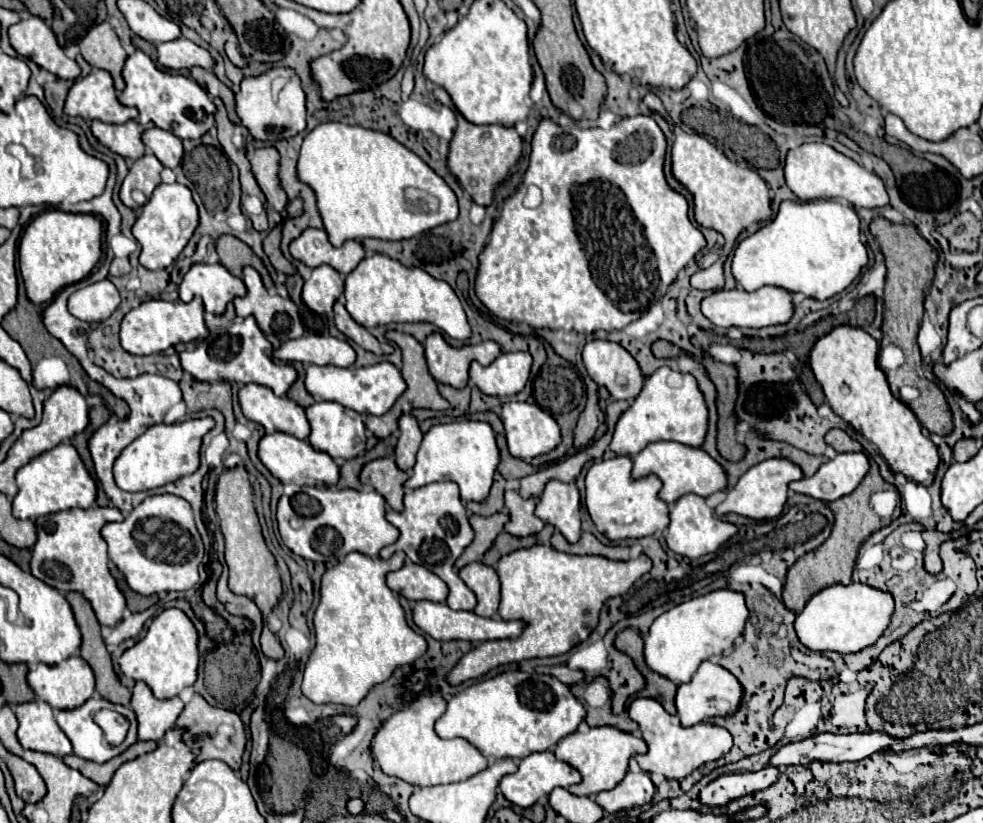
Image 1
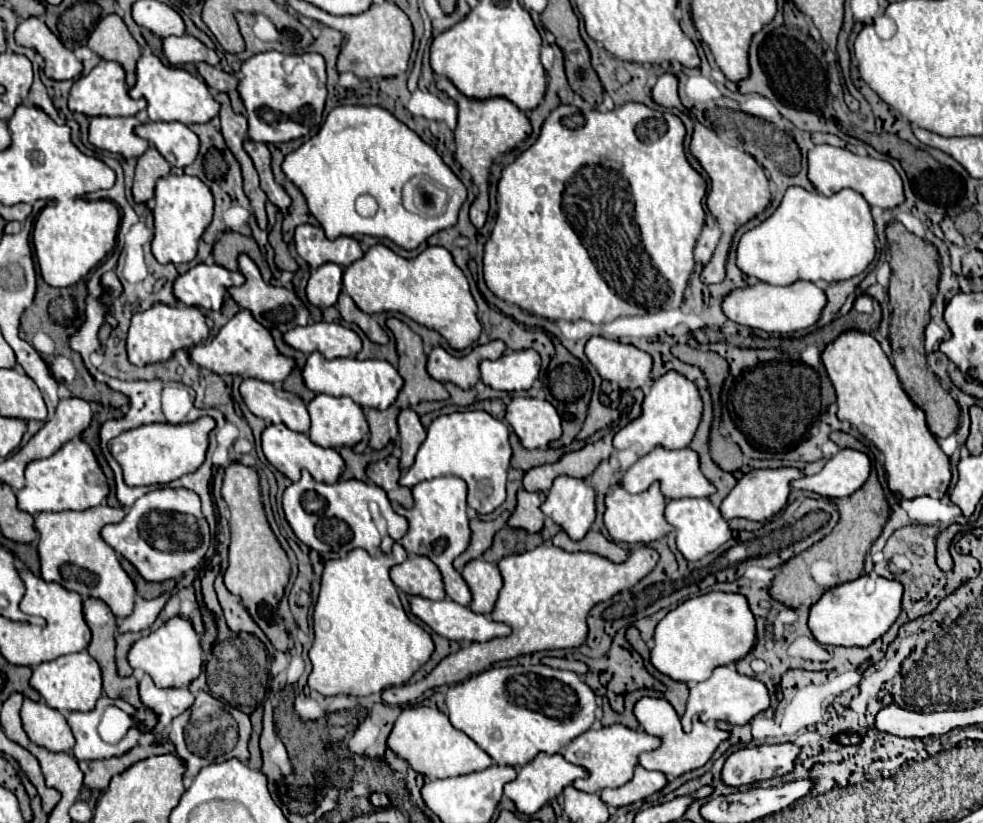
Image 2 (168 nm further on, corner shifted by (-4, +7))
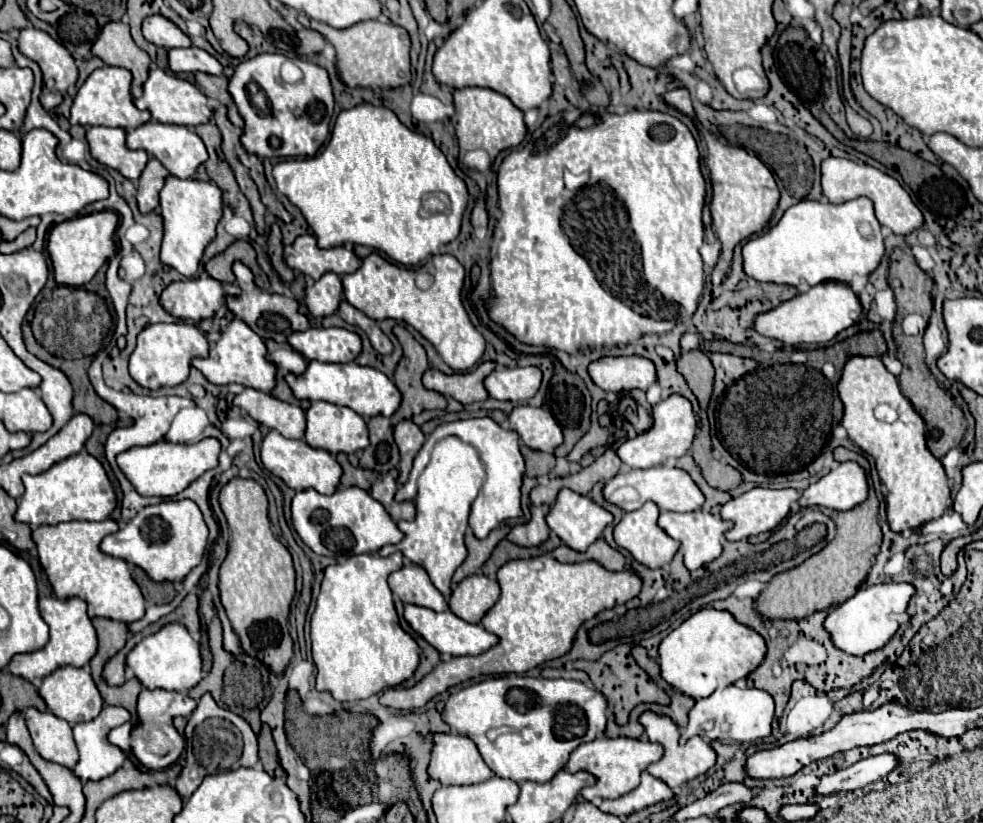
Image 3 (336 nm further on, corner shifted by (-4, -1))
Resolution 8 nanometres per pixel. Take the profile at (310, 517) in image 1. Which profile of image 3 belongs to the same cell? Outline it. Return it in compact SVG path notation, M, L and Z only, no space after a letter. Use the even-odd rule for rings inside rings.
M308 488L292 498L292 524L300 540L316 554L344 562L356 554L374 554L386 544L398 544L404 534L386 508L362 488L338 488L332 496Z

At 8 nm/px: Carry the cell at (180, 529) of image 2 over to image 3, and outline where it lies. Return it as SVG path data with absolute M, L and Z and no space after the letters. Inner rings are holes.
M164 500L142 508L124 528L106 536L100 550L142 568L154 582L182 580L196 568L208 544L208 528L202 512L192 500Z

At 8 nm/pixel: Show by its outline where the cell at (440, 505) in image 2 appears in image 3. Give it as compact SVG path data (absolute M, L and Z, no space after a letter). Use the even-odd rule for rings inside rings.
M444 438L432 450L432 460L418 478L418 496L416 504L416 518L414 520L400 520L398 528L406 534L400 544L384 546L380 556L390 556L400 550L408 560L422 566L428 574L432 584L450 598L452 594L452 574L466 558L464 534L468 528L468 514L470 506L484 482L484 468L480 466L480 458L472 446L460 442L458 438Z

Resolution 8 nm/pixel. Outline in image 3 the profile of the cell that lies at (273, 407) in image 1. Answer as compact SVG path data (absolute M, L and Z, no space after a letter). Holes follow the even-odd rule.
M244 388L244 392L234 398L234 404L246 410L256 422L278 430L284 438L304 438L306 418L300 406L282 402L272 394L254 388Z

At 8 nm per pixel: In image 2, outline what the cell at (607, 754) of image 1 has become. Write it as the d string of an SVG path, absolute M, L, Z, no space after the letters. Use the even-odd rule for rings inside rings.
M614 724L608 728L600 728L600 730L588 730L582 736L574 738L562 750L562 756L568 762L578 764L588 770L588 778L576 780L574 788L578 788L582 792L600 792L604 788L620 788L622 784L626 784L634 774L634 768L638 764L638 756L642 752L656 750L658 746L660 746L660 738L650 736L644 730L630 730L622 724Z

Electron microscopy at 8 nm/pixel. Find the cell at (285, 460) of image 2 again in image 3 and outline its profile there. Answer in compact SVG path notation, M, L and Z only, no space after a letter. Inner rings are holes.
M270 430L264 436L264 442L262 442L262 464L272 474L282 478L290 488L294 488L294 490L314 488L320 494L334 494L334 490L340 484L340 476L342 476L342 468L336 462L334 454L330 454L326 450L310 448L304 440L288 440L276 430Z

